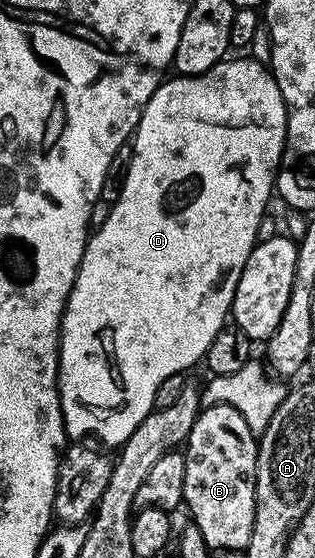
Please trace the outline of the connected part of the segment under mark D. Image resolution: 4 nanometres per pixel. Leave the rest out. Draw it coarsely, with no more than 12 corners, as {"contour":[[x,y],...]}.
{"contour":[[265,62],[167,78],[92,205],[67,436],[227,326],[286,149]]}

